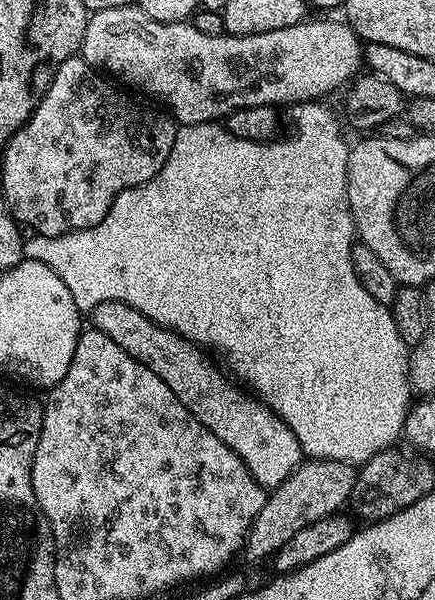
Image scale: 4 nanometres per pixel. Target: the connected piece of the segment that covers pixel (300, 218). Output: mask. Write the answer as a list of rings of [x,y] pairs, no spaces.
[[[318,99],[297,102],[289,110],[290,117],[294,120],[294,130],[290,137],[279,136],[273,141],[240,139],[218,123],[179,124],[172,151],[164,167],[160,167],[160,171],[148,183],[140,183],[116,195],[108,215],[104,215],[100,223],[59,237],[27,236],[22,242],[22,251],[25,260],[44,263],[44,267],[56,271],[56,276],[62,280],[64,287],[72,291],[72,299],[79,311],[93,311],[100,303],[109,301],[128,303],[160,327],[171,329],[199,347],[215,349],[226,360],[225,368],[239,382],[244,383],[247,390],[253,391],[258,400],[263,401],[277,417],[288,423],[307,458],[346,461],[358,467],[362,462],[372,459],[372,455],[391,448],[397,442],[394,440],[403,436],[406,415],[412,404],[411,350],[404,339],[400,339],[400,331],[396,331],[393,312],[387,306],[376,303],[376,299],[372,299],[372,295],[360,287],[360,279],[356,279],[352,259],[356,230],[348,203],[350,145],[342,138],[343,122],[340,117],[338,122],[337,115],[322,104],[326,103]]]

